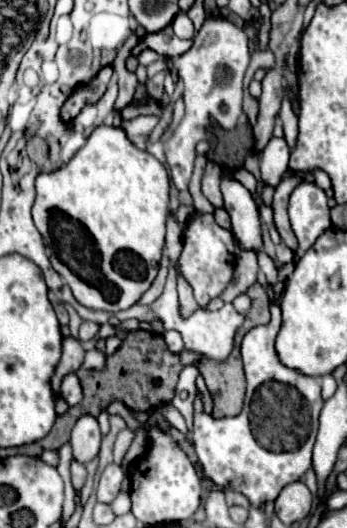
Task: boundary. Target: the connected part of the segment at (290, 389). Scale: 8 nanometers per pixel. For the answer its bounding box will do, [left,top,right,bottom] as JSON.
[195,305,323,507]

